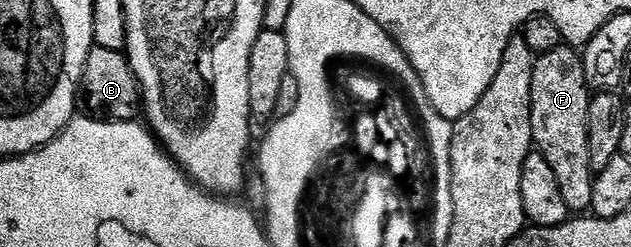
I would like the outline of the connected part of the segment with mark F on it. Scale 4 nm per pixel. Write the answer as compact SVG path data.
M570 46L542 53L533 66L531 138L557 178L568 213L583 214L593 202L595 171L589 162L589 106L592 89L585 82L582 55Z

